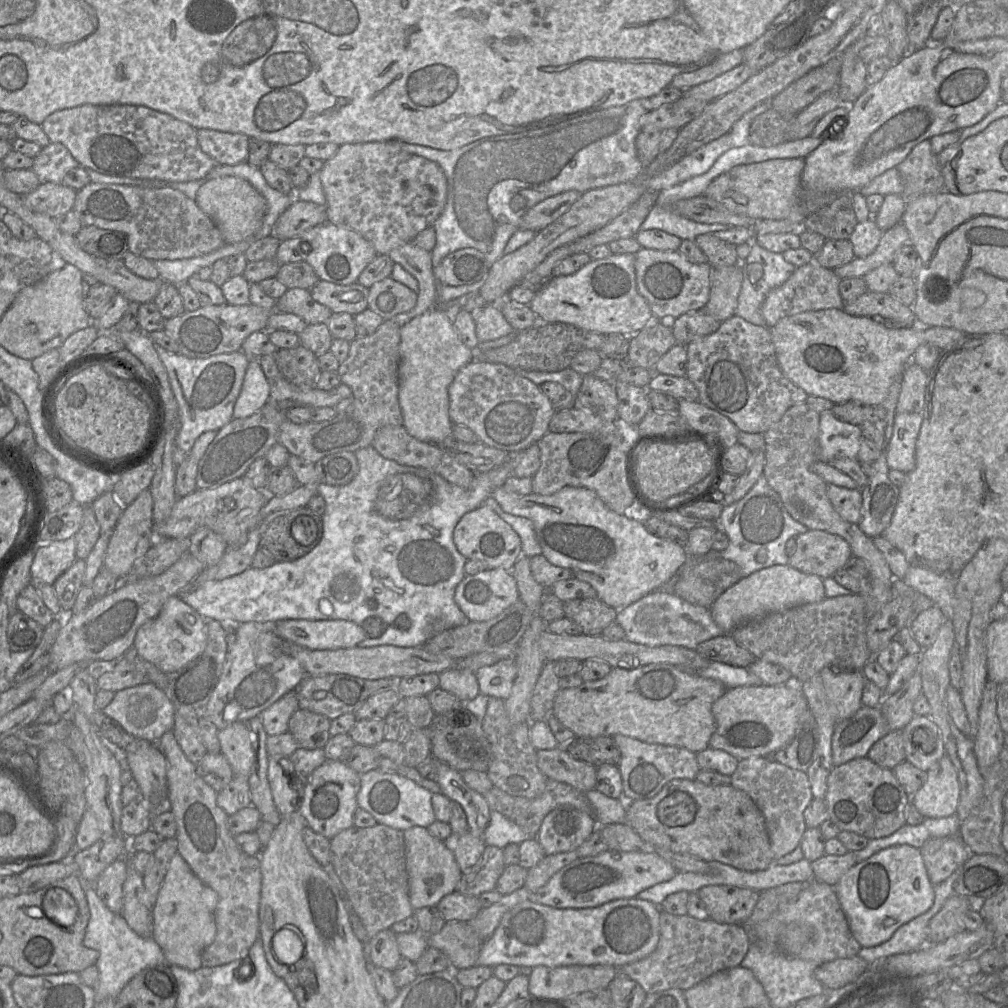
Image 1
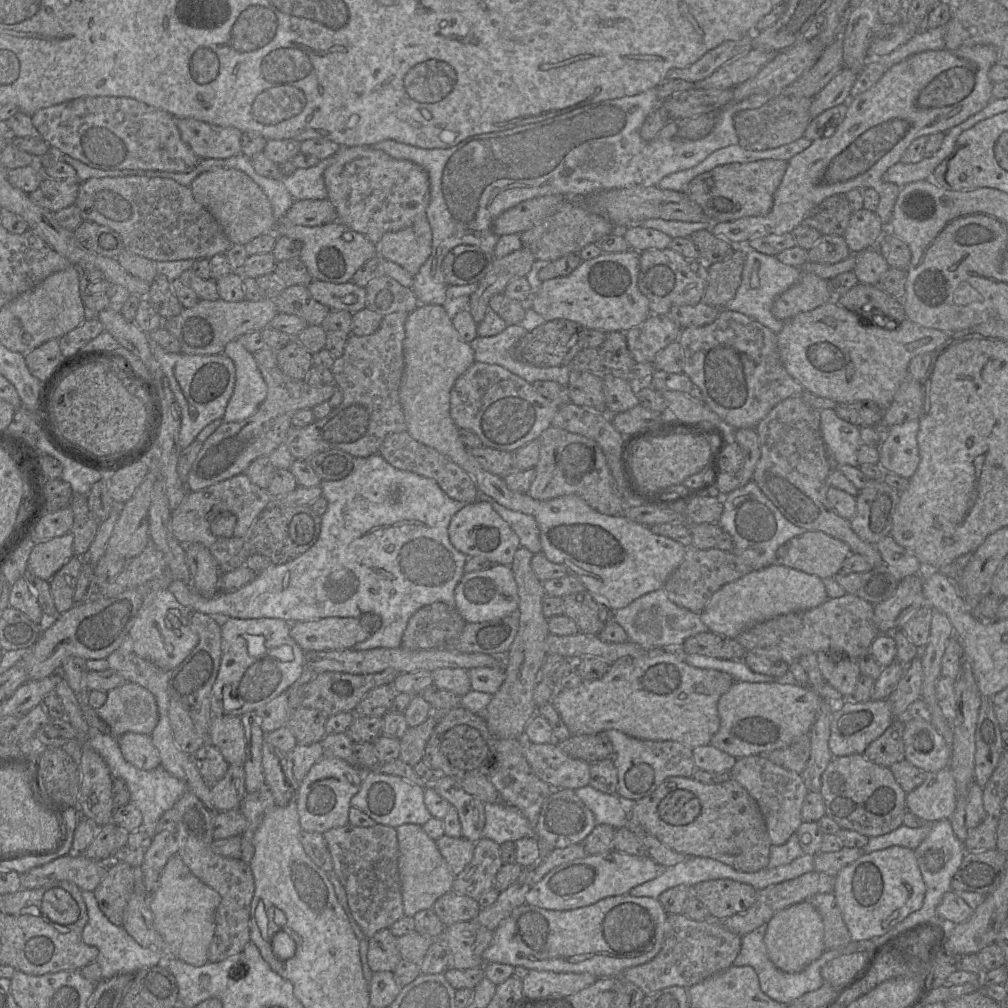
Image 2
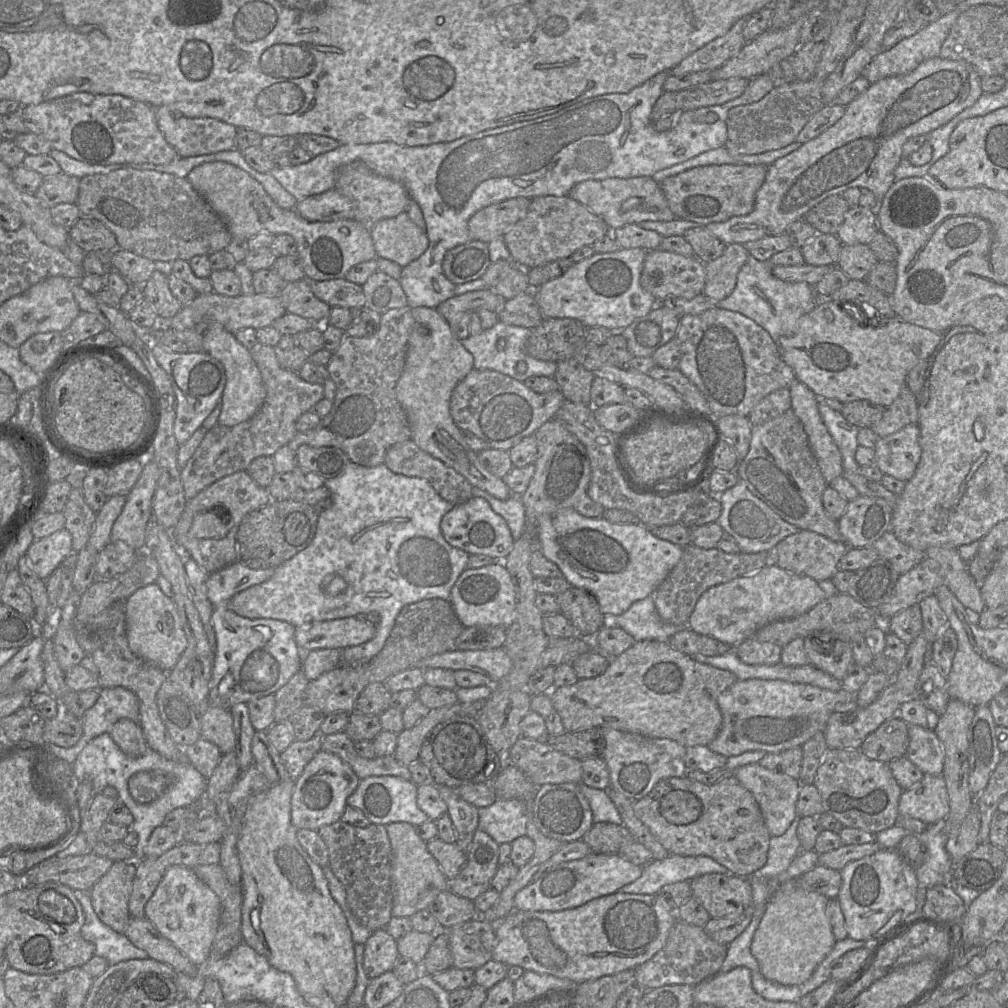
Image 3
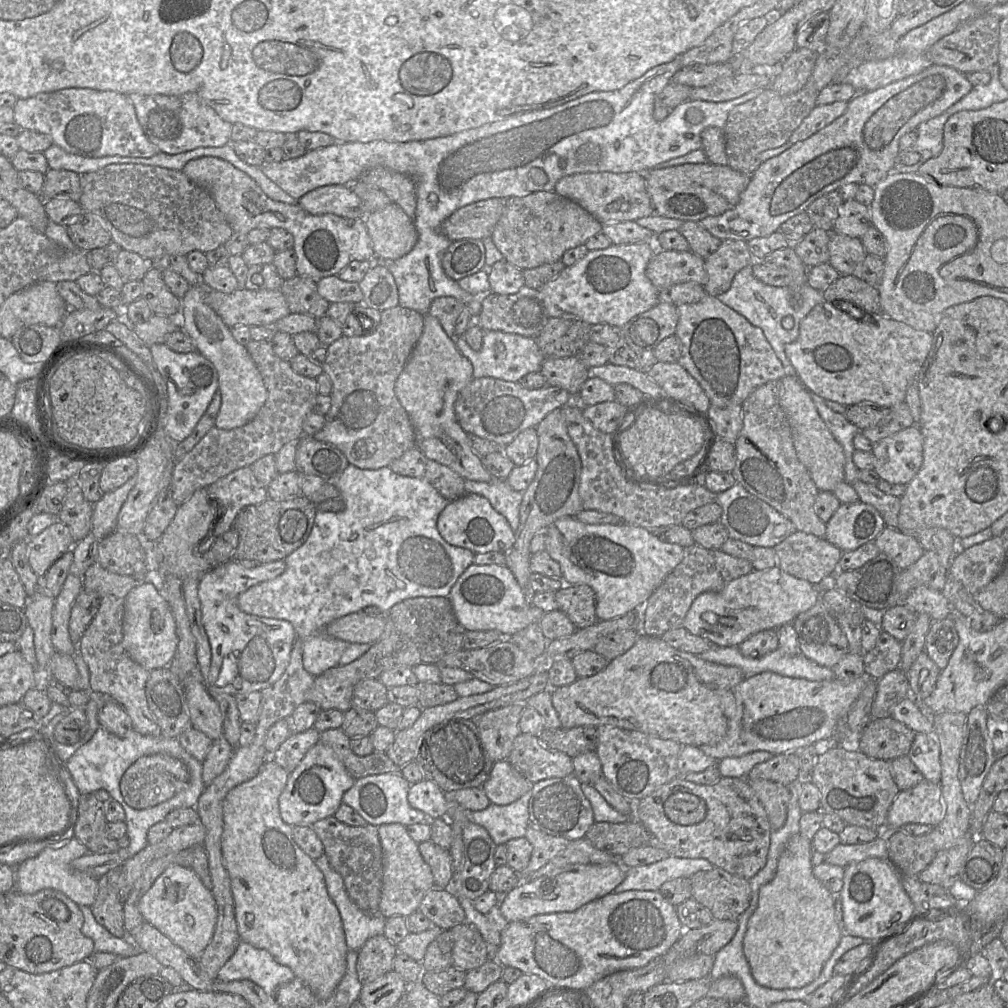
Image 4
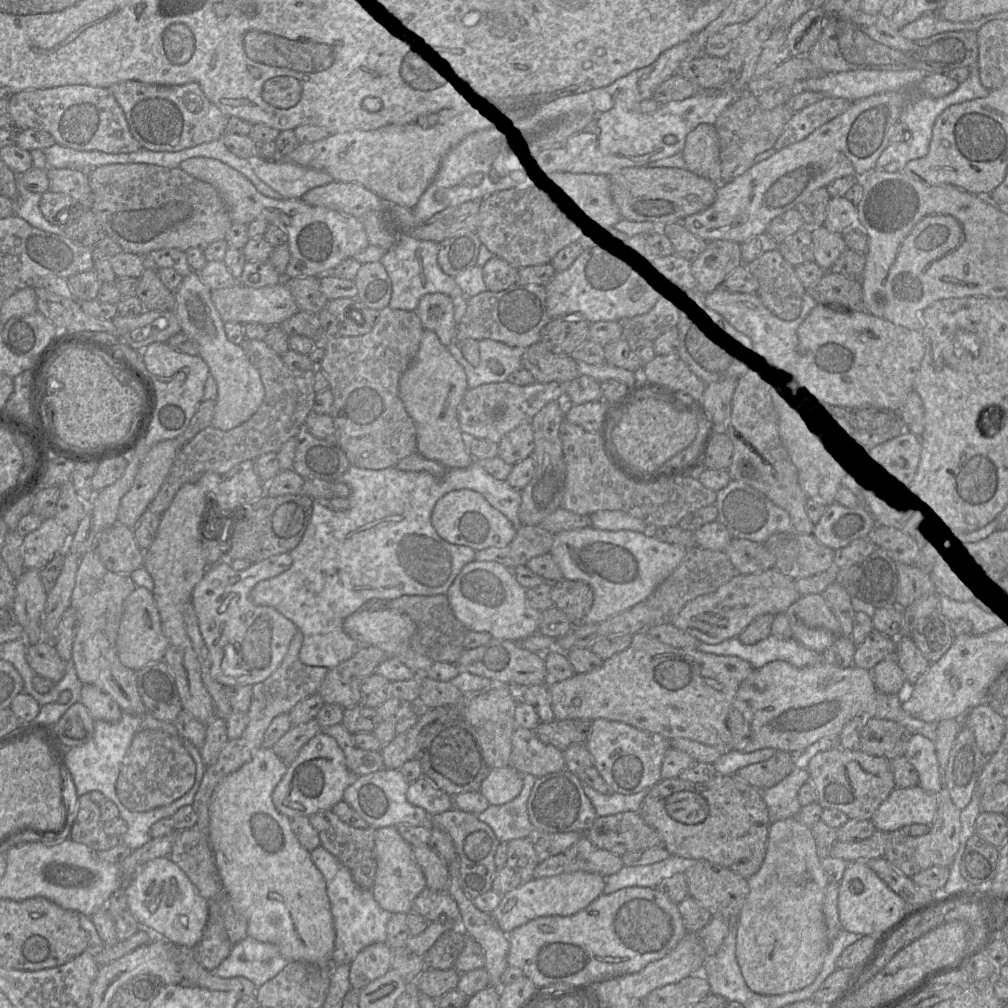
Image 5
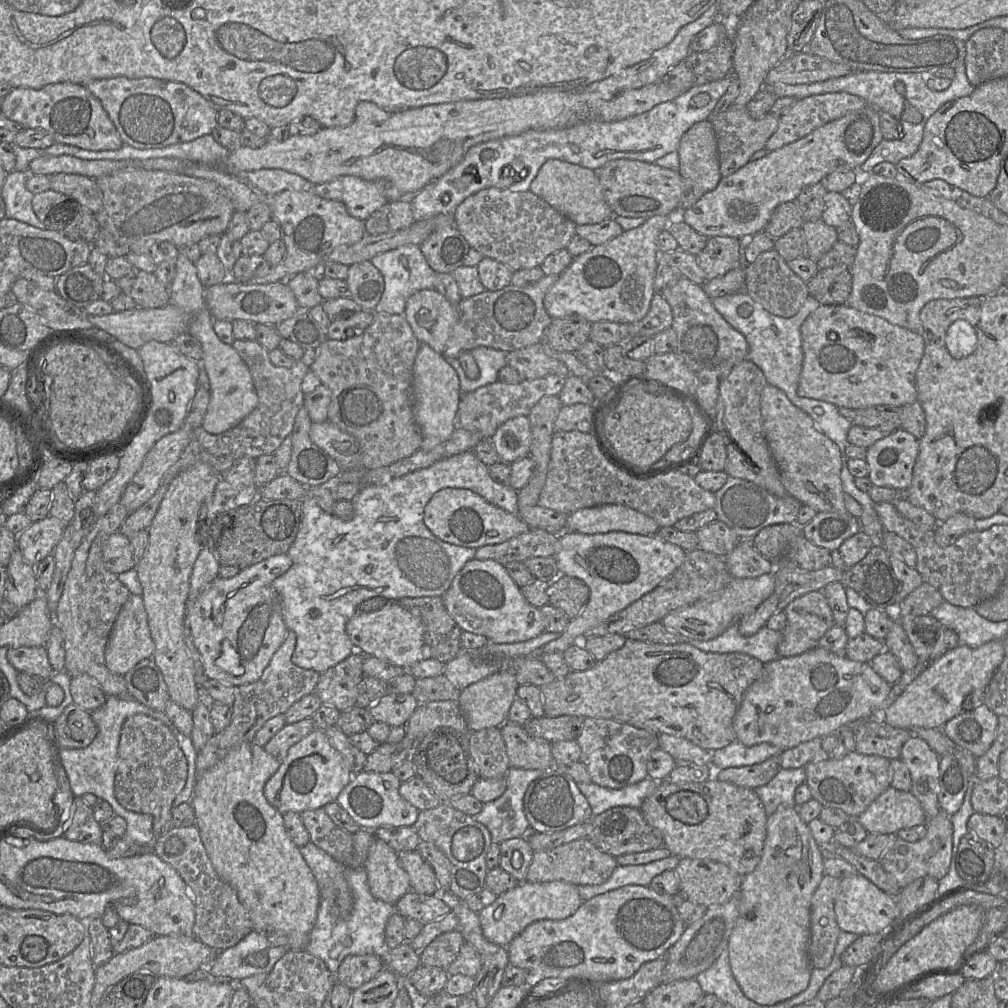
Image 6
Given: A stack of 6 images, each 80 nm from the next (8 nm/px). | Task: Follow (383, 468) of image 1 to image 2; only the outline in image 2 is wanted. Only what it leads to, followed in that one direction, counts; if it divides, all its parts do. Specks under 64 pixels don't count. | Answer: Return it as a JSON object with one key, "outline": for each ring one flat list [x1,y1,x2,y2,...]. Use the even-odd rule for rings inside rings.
{"outline":[[373,454,368,457,354,457,353,469,346,477,340,480,323,480,319,485,322,495,326,498,328,505,326,511,321,516,321,530,317,541,306,552,295,559,283,564,271,564,265,570,259,572,256,577,246,585,233,592,217,592,210,598,206,598,197,593,191,586,174,579,168,586,169,591,183,606,192,611,202,612,214,617,221,625,228,618,257,619,257,618,279,618,292,623,299,621,312,621,327,617,360,617,363,613,375,613,381,617,381,627,366,640,355,644,353,650,369,650,374,648,399,648,402,636,410,616,419,608,434,603,444,602,452,608,455,605,455,588,462,578,464,565,468,556,458,551,451,544,448,527,452,517,462,509,467,503,450,498,431,478,418,475,413,472,399,470,390,465,380,454],[478,491,478,500,488,502,511,527,519,538,520,545,527,548,532,554,542,552,540,531,533,516,510,510,499,504,492,497]]}

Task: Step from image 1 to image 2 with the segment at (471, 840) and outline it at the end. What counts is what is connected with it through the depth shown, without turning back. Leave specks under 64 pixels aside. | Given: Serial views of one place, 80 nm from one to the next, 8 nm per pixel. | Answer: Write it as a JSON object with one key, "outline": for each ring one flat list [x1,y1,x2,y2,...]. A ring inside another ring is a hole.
{"outline":[[444,835,435,841,454,876,460,874,473,858,476,843,464,837]]}

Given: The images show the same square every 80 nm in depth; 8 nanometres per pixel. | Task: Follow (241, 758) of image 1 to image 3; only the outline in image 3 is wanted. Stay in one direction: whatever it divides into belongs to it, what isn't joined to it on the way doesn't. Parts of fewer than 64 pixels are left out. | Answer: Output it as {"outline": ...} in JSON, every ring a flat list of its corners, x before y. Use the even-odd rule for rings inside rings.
{"outline":[[210,706,200,716,201,736,217,745,222,752,235,752,235,732,233,718,228,710]]}

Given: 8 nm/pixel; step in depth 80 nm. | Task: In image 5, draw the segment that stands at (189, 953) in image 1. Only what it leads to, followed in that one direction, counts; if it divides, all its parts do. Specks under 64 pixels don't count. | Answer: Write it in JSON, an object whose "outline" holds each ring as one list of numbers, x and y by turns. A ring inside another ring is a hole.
{"outline":[[158,857,148,861,136,872,136,874,131,878,130,882,125,886,125,894,127,897,127,909,134,916,141,927,149,930,158,938,167,939,168,941,173,942,182,948,188,948,195,956,194,949,203,936,203,932,209,918,209,903,199,894,197,888,176,863,174,863,169,857]]}

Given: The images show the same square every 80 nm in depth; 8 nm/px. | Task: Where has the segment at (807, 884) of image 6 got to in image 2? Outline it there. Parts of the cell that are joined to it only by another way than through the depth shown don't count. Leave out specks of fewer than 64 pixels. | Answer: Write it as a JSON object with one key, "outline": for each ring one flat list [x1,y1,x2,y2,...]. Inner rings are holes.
{"outline":[[811,901,793,904,776,913,767,923,764,942,777,968,787,973,799,972,825,951,822,917]]}

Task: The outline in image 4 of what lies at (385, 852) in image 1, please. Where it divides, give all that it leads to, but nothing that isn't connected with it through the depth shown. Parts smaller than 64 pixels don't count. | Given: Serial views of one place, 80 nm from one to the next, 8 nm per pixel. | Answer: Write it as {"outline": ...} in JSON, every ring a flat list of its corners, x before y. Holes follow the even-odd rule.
{"outline":[[329,816,312,824,313,830,323,843,331,867,340,874,350,899,364,912,379,913,383,884,383,853,378,826,351,826]]}

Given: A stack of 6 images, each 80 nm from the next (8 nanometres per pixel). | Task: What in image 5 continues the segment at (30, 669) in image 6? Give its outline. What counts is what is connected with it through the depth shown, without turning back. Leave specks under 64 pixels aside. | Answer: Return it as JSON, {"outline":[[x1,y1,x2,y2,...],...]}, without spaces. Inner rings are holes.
{"outline":[[50,640,29,645,26,660,36,675,48,678,54,683,65,675,66,662,60,658]]}

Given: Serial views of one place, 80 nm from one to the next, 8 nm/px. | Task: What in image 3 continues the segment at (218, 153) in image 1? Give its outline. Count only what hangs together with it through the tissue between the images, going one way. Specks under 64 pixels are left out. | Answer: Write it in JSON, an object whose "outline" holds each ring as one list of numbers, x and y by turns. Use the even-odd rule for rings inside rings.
{"outline":[[167,106,152,108,160,131,180,157,199,156,235,148,237,127,232,124,209,117,189,118]]}

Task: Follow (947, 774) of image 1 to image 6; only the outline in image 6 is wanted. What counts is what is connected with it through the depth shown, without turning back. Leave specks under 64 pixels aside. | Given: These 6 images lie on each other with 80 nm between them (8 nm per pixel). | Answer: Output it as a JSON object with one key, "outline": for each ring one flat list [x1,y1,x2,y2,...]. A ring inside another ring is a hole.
{"outline":[[889,787,879,795,857,821,871,834,896,834,902,829,926,825,919,800,910,791]]}

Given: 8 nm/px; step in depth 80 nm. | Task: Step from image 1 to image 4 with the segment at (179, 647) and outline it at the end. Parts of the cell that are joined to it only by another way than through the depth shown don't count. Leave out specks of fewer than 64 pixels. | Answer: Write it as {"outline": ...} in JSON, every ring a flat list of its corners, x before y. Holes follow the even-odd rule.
{"outline":[[139,582,127,594,124,601,123,640,126,653,136,663,151,671,168,667,176,654,178,636,176,621,165,597,148,582]]}

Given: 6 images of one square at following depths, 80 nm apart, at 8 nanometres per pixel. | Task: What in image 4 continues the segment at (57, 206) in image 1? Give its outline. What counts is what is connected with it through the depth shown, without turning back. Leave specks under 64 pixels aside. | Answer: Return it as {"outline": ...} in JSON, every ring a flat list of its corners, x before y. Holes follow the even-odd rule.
{"outline":[[48,169,39,195,43,200,62,198,79,203,82,195,81,175,68,170]]}

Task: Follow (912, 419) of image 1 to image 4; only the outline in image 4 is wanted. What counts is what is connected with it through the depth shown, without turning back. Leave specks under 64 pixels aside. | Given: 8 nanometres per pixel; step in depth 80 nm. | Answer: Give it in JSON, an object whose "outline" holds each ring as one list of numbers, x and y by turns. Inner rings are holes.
{"outline":[[917,425,873,443,875,471,891,484,907,485,923,462,923,436]]}

